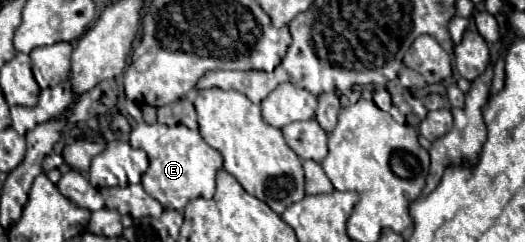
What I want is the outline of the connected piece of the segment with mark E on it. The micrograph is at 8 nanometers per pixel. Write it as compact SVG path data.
M143 121L131 131L129 143L137 149L145 149L149 155L149 169L141 179L143 189L157 199L163 207L183 213L185 205L197 197L211 199L215 193L215 173L223 167L223 157L217 149L209 147L199 131L191 131L185 125L167 127L161 123L145 125Z

